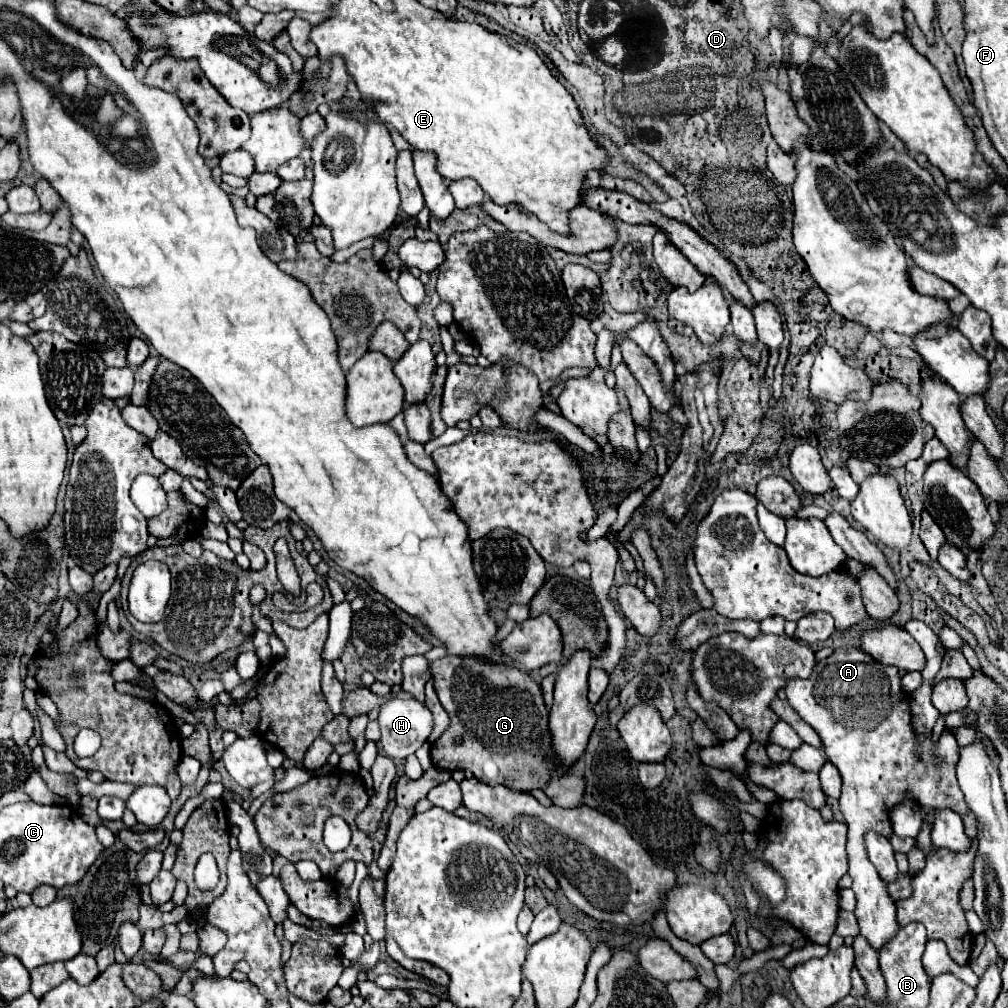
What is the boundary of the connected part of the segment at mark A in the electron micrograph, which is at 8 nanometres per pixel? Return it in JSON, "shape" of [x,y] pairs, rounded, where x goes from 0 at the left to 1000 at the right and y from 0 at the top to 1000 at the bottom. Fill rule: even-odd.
{"shape":[[[850,642],[828,644],[824,652],[809,660],[803,674],[785,674],[779,688],[785,701],[813,727],[820,753],[836,771],[832,797],[842,820],[840,848],[842,868],[846,872],[844,882],[850,892],[848,910],[854,928],[872,943],[888,928],[892,918],[888,912],[888,894],[880,884],[880,876],[862,854],[856,830],[862,824],[884,830],[882,807],[898,793],[906,793],[914,801],[943,803],[955,813],[957,826],[963,832],[969,828],[969,811],[961,805],[947,771],[951,755],[949,733],[943,723],[936,723],[930,741],[924,729],[912,735],[904,719],[902,689],[894,684],[892,664],[868,656]]]}

